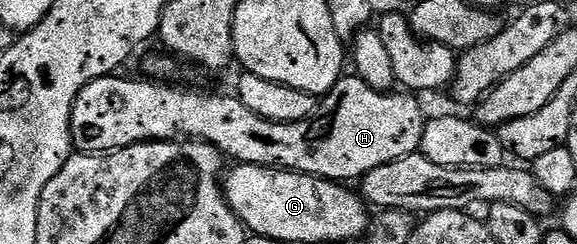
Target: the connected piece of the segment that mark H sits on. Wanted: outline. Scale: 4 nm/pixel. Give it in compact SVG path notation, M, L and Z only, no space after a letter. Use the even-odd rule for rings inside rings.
M112 73L106 75L103 79L95 79L92 83L87 83L85 89L81 89L81 93L71 110L71 146L76 152L106 153L108 151L116 151L122 147L128 147L134 143L149 143L152 141L202 141L204 143L211 143L218 151L223 152L228 160L235 159L231 161L239 165L255 163L259 167L281 167L289 171L300 171L303 175L315 175L319 179L334 179L336 181L351 181L347 179L355 179L355 181L359 181L373 169L377 169L377 165L385 165L389 161L397 161L406 155L416 154L419 151L421 137L423 136L425 114L423 115L423 107L415 100L418 98L414 94L399 93L403 95L395 95L396 93L384 93L377 89L369 89L369 85L365 85L365 81L361 81L359 76L354 73L339 78L337 85L333 85L333 89L322 96L321 102L311 118L305 121L297 121L296 123L265 121L261 117L257 117L257 113L245 109L243 102L234 94L202 95L199 91L186 91L183 87L170 87L172 84L167 81L144 81L142 78L139 78L140 80L118 79L119 77L118 74Z

